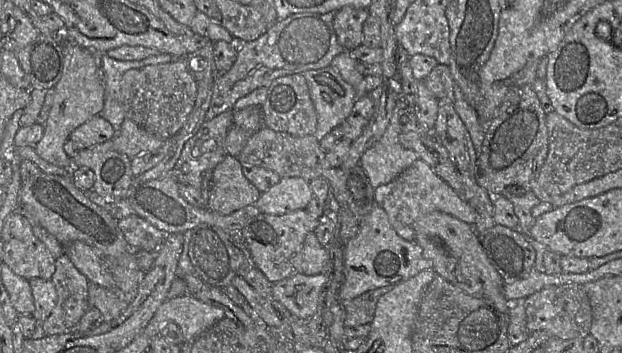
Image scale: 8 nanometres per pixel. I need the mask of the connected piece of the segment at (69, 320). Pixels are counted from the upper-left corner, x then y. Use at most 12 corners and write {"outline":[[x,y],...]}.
{"outline":[[66,253],[51,280],[57,303],[46,336],[76,331],[90,307],[89,280]]}

